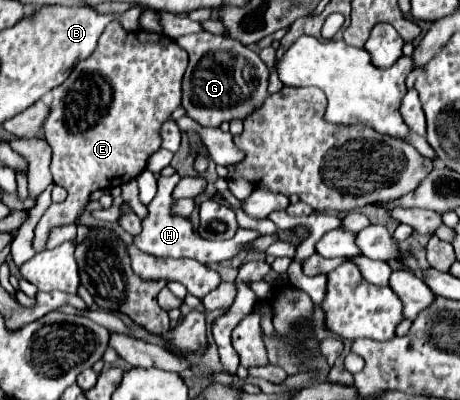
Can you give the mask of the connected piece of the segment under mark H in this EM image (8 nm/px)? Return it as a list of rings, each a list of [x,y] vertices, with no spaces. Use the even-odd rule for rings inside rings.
[[[159,175],[159,191],[153,198],[153,201],[147,205],[147,217],[143,219],[143,229],[139,235],[133,237],[133,243],[143,251],[143,253],[149,253],[149,255],[155,255],[155,257],[191,257],[191,259],[199,259],[201,263],[205,265],[211,265],[211,263],[219,263],[219,261],[225,261],[225,259],[231,259],[235,257],[243,245],[247,245],[249,241],[257,239],[259,237],[259,231],[251,231],[251,229],[241,229],[241,237],[233,237],[229,241],[207,241],[199,235],[199,231],[193,229],[193,223],[189,217],[181,217],[181,215],[175,215],[173,213],[173,205],[175,205],[175,199],[173,199],[173,189],[177,187],[179,183],[179,175],[171,175],[171,177],[163,177]]]

